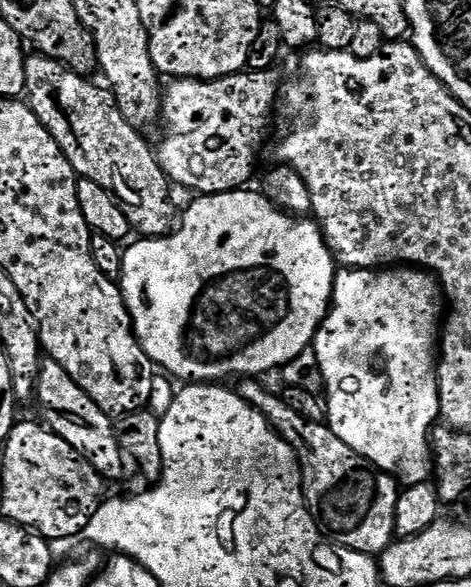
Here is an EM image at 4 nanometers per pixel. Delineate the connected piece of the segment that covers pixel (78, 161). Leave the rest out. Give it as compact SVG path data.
M30 54L26 57L27 84L25 95L28 97L30 109L44 122L48 134L56 138L60 150L64 150L67 165L81 179L90 179L102 186L114 197L122 208L131 229L139 237L153 238L167 235L175 227L174 200L170 197L172 185L164 174L152 144L145 140L143 133L131 126L118 109L118 103L109 87L101 83L93 84L93 79L76 74L71 68L65 68L60 62L41 54Z

